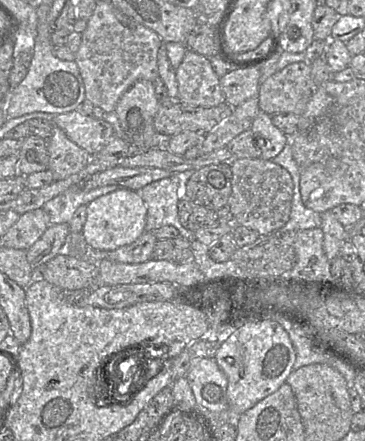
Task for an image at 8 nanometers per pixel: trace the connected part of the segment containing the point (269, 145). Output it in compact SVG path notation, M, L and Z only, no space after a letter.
M259 112L250 129L260 151L260 158L265 160L272 160L289 142L289 137L273 124L272 116L264 112Z

